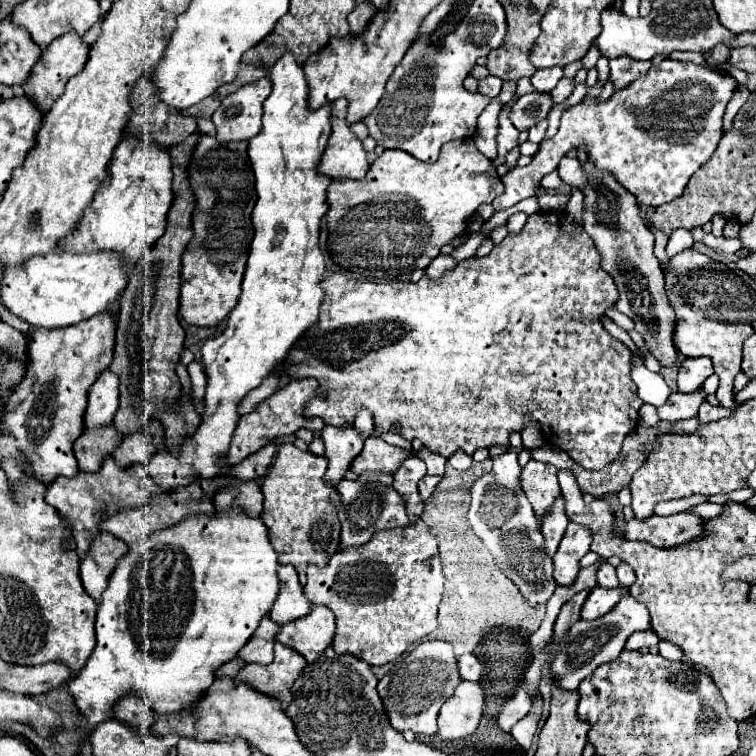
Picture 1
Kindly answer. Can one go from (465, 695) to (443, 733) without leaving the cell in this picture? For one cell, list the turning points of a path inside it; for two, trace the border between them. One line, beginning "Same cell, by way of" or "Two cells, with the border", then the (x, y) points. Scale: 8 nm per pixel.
Same cell, by way of (457, 716)

